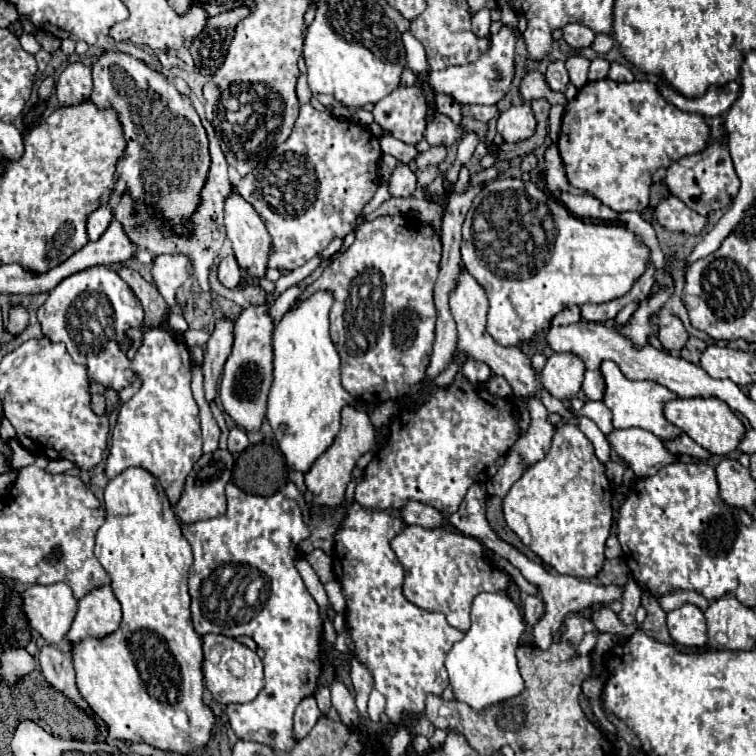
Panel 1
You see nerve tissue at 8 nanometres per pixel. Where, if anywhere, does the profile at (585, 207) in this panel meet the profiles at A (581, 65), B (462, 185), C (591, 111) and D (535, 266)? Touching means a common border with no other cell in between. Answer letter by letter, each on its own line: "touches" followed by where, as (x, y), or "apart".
A: apart
B: apart
C: touches (604, 203)
D: touches (567, 208)

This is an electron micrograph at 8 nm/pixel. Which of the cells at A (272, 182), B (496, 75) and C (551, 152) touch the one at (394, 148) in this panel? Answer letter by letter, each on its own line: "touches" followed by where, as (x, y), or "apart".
A: touches (380, 146)
B: apart
C: apart

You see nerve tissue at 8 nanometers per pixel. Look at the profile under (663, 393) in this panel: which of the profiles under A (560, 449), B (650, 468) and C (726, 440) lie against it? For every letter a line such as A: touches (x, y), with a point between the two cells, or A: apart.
A: apart
B: touches (643, 429)
C: touches (667, 418)

